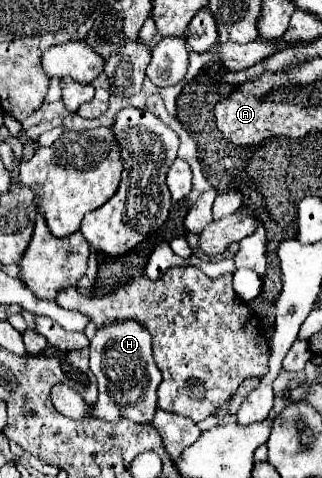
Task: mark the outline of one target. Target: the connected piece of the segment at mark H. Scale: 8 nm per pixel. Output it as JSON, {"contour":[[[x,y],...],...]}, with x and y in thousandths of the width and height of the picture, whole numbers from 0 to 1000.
{"contour":[[[360,667],[354,676],[323,676],[323,684],[311,684],[292,701],[292,709],[280,713],[280,772],[292,772],[298,793],[304,793],[304,839],[292,851],[273,851],[255,839],[252,826],[211,810],[205,803],[177,803],[161,814],[161,843],[168,851],[224,877],[261,877],[267,868],[292,868],[292,872],[317,872],[329,881],[360,881],[373,872],[391,872],[416,885],[466,885],[484,860],[484,814],[503,797],[497,772],[478,759],[472,747],[472,701],[466,692],[422,667]]]}

